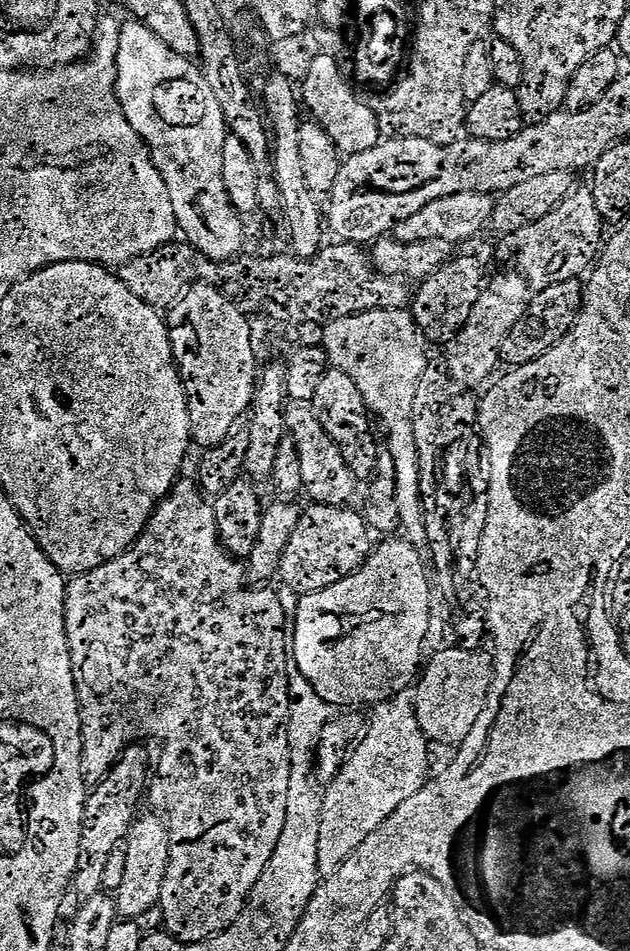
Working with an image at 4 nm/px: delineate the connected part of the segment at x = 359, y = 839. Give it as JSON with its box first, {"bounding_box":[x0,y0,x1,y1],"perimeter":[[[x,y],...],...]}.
{"bounding_box":[318,686,430,878],"perimeter":[[[409,686],[400,691],[397,696],[391,696],[371,709],[366,738],[352,749],[352,757],[342,766],[336,779],[327,785],[323,793],[322,822],[318,832],[318,866],[321,877],[327,878],[340,871],[346,858],[406,802],[406,798],[414,798],[418,790],[426,787],[426,777],[429,775],[430,756],[427,752],[430,742],[424,737],[422,726],[418,726],[416,717],[416,690]]]}

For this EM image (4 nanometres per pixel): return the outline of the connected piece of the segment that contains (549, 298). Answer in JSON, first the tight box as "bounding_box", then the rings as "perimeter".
{"bounding_box":[501,282,585,368],"perimeter":[[[569,282],[558,286],[546,286],[546,290],[535,293],[532,301],[521,311],[518,322],[514,322],[514,330],[506,334],[506,342],[502,342],[501,361],[512,368],[520,368],[524,364],[542,358],[572,329],[578,314],[584,305],[585,285],[580,282]]]}

